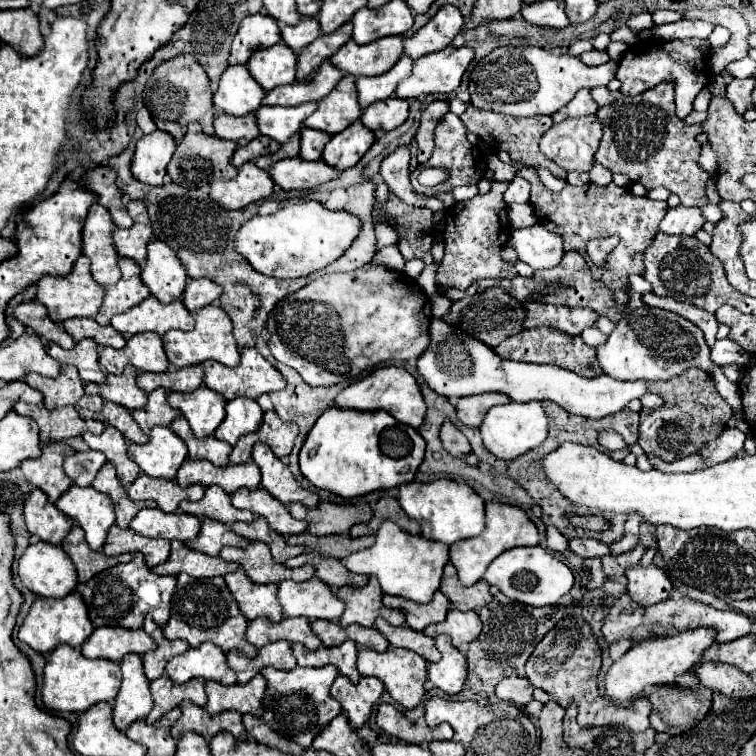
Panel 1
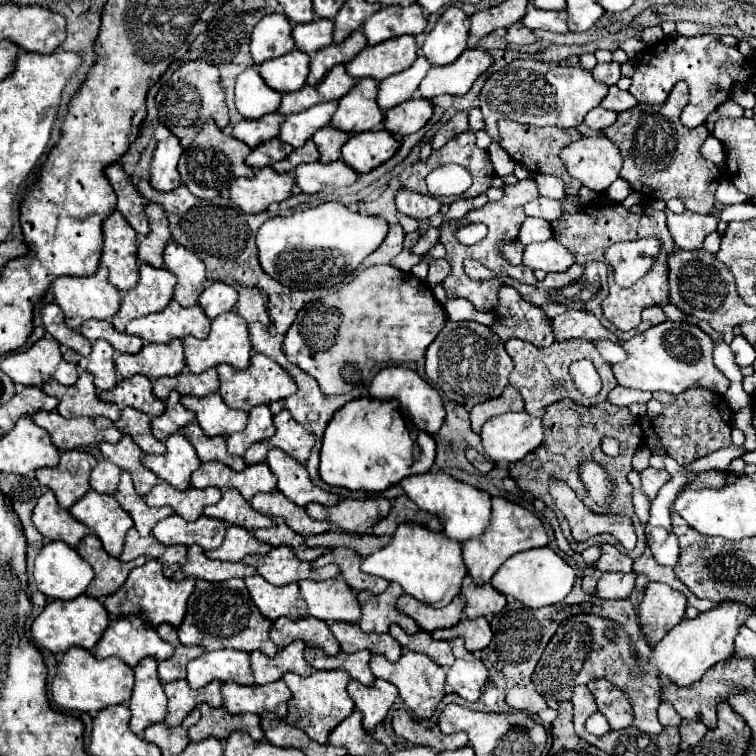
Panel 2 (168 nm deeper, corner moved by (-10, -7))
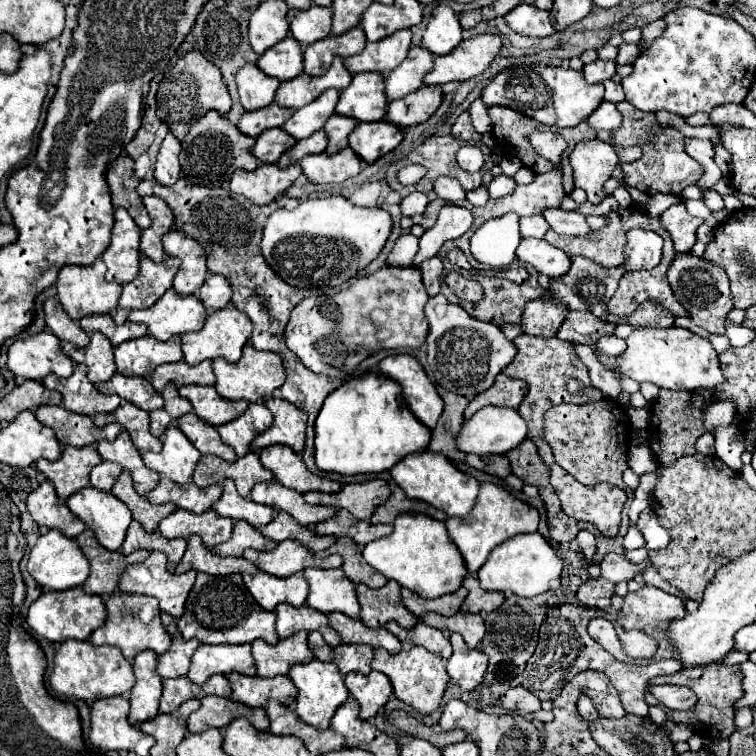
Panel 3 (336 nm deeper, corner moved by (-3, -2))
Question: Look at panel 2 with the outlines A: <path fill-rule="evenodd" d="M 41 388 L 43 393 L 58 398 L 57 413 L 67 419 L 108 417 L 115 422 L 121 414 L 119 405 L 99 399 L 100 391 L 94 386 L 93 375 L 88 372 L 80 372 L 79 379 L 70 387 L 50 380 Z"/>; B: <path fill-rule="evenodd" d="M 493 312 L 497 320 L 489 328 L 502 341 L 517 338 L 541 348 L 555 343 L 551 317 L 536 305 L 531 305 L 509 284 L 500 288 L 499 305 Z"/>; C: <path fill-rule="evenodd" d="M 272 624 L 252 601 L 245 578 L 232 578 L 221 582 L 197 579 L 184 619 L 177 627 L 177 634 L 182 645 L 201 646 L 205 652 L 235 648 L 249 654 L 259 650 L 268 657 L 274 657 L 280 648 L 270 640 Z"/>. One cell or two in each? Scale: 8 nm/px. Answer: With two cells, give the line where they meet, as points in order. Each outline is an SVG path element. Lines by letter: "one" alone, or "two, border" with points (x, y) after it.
A: one
B: one
C: one

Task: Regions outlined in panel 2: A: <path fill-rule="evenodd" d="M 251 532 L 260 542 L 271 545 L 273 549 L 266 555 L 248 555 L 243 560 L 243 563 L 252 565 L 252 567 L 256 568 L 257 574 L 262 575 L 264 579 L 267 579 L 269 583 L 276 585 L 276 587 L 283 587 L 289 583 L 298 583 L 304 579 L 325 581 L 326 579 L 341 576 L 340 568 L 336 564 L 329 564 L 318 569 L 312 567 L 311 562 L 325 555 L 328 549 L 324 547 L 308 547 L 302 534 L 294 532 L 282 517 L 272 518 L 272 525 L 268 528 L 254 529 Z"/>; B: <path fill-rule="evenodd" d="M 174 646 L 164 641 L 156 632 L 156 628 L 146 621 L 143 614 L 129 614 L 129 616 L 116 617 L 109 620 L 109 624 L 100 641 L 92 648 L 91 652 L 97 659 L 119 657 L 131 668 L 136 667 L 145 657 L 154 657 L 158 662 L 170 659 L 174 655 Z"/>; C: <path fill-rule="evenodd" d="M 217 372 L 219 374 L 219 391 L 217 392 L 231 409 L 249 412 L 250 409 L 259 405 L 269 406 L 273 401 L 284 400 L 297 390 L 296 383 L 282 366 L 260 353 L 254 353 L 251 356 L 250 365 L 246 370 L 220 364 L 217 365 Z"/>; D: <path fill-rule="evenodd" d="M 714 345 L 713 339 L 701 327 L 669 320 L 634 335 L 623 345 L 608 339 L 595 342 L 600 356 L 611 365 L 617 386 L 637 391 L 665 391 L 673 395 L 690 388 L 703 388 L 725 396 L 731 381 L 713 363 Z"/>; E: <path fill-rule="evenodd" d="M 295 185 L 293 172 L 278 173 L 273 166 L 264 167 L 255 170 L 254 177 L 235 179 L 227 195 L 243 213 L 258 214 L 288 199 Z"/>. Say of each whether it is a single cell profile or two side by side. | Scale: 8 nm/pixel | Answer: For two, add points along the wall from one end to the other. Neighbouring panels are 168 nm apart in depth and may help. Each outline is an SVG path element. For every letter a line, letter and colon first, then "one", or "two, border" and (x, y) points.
A: two, border (273, 547), (287, 544), (301, 560), (310, 562)
B: one
C: one
D: two, border (623, 345), (626, 358), (615, 362), (611, 366)
E: one

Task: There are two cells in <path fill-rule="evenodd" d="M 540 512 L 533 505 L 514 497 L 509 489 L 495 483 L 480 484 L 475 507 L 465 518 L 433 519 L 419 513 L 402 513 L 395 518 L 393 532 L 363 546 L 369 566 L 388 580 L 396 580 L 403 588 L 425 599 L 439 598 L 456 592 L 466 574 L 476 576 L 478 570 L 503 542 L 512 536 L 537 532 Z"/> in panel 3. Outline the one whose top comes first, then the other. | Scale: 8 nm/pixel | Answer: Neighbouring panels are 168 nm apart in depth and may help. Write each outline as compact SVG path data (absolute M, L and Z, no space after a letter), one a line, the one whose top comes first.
M495 483L480 484L475 507L465 518L447 518L445 525L451 540L461 553L470 576L476 576L478 570L486 564L487 559L503 542L512 536L537 532L540 512L533 505L514 497L509 489Z
M402 513L398 518L395 518L392 525L393 532L389 536L378 538L363 546L363 556L369 566L381 572L388 580L396 580L403 588L407 588L425 599L434 599L444 596L444 594L451 594L462 586L462 580L464 580L468 570L461 553L447 533L445 521L419 513Z

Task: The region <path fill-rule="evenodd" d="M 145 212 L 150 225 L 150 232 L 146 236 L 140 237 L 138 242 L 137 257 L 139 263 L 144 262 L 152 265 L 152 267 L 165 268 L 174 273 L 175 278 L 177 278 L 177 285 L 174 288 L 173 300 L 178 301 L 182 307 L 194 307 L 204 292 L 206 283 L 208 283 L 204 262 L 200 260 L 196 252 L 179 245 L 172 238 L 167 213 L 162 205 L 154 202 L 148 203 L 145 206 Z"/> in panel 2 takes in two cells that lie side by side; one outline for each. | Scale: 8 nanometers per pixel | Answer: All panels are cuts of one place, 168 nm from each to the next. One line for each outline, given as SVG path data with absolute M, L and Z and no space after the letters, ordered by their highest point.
M154 202L145 206L145 212L150 232L146 236L140 237L137 257L139 263L144 262L152 267L163 268L164 251L172 238L167 213L162 205Z
M173 238L166 245L163 258L163 268L177 278L173 300L182 307L194 307L208 283L204 262L196 252L179 245Z

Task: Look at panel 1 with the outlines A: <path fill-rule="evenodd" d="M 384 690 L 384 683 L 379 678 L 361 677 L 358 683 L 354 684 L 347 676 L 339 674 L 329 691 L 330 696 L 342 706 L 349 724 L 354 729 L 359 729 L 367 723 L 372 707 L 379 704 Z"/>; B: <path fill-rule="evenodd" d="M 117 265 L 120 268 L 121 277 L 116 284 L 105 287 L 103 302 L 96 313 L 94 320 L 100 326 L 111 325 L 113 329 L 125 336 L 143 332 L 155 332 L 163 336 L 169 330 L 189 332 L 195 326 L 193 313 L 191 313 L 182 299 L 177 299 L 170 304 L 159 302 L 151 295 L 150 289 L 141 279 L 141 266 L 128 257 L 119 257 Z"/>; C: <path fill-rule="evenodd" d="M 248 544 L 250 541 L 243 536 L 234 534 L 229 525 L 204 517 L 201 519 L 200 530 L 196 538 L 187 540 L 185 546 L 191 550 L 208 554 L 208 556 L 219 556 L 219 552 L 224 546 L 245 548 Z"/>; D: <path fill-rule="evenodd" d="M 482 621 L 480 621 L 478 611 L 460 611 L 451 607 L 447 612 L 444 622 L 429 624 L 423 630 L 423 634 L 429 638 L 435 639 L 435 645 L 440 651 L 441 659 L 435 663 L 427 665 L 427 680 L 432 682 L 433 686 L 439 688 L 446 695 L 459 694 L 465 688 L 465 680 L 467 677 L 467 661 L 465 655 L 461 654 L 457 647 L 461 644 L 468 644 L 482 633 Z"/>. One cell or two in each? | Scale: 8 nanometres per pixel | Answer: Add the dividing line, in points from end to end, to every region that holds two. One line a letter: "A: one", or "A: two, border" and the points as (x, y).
A: one
B: two, border (151, 295), (131, 308), (116, 313), (110, 319), (111, 324)
C: one
D: two, border (435, 639), (440, 633), (443, 633), (449, 637), (449, 640), (456, 647)

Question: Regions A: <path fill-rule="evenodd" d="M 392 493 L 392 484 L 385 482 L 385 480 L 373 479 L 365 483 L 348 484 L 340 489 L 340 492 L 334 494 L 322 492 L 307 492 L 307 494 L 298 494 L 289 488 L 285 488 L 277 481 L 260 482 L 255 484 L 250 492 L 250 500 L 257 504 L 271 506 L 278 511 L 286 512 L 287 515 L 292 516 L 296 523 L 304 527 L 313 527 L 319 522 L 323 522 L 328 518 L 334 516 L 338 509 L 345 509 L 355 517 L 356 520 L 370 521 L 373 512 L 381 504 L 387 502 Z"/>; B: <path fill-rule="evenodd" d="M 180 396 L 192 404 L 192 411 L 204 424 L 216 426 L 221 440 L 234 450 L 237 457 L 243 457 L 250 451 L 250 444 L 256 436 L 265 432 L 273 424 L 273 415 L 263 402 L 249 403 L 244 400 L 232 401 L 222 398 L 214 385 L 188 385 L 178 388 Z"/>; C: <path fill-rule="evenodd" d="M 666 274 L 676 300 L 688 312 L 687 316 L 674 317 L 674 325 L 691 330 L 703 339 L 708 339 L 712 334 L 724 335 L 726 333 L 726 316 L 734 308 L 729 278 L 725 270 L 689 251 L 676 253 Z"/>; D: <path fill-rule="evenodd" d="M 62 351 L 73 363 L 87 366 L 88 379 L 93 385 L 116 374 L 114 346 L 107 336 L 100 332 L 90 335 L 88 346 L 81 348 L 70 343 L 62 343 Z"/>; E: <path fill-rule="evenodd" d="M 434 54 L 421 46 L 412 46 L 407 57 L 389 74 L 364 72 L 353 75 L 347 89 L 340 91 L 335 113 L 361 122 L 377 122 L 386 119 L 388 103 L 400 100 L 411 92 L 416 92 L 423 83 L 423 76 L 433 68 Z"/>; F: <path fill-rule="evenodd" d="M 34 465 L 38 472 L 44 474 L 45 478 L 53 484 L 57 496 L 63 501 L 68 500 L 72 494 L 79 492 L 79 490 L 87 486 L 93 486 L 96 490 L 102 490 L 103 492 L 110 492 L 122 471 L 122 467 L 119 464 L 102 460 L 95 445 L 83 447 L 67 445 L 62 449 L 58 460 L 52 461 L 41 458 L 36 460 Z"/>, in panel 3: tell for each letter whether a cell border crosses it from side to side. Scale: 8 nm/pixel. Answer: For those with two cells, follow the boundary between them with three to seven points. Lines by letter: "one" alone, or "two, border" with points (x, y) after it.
A: two, border (302, 495), (309, 504), (329, 505), (336, 510)
B: two, border (250, 403), (240, 415), (217, 427)
C: two, border (688, 314), (695, 324), (704, 327), (712, 333)
D: one
E: two, border (385, 75), (383, 95), (388, 102)
F: two, border (102, 461), (99, 461), (90, 470), (90, 485)

